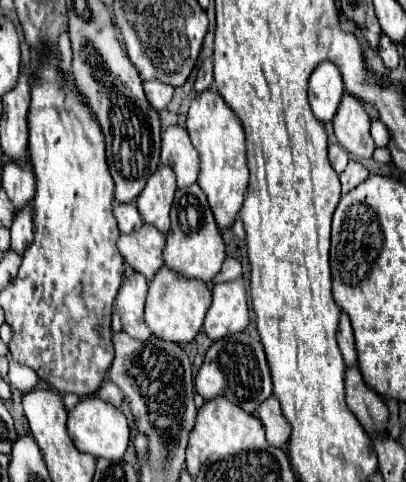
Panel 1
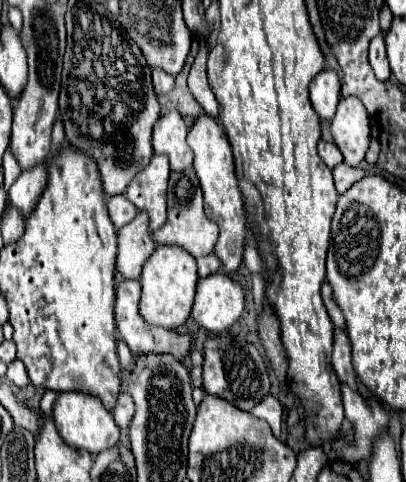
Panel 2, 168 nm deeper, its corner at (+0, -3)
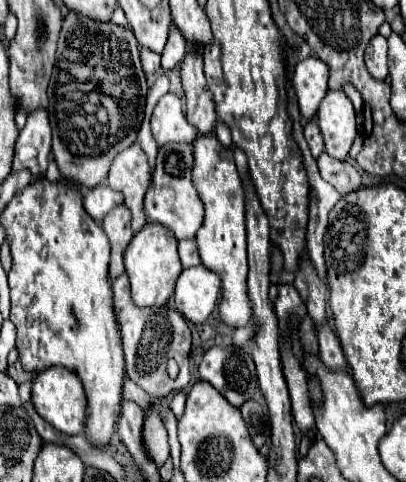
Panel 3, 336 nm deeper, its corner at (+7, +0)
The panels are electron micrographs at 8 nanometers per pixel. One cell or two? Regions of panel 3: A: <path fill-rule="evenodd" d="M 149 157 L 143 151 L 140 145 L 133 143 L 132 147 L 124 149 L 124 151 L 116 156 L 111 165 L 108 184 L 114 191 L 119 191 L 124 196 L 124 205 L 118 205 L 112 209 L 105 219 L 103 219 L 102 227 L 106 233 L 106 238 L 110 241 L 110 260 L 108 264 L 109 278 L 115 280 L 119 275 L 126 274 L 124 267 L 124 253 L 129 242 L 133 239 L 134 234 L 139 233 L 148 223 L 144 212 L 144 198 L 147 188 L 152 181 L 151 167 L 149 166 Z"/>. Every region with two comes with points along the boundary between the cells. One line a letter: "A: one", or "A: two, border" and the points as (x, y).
A: two, border (124, 205), (131, 213), (130, 227), (134, 233)

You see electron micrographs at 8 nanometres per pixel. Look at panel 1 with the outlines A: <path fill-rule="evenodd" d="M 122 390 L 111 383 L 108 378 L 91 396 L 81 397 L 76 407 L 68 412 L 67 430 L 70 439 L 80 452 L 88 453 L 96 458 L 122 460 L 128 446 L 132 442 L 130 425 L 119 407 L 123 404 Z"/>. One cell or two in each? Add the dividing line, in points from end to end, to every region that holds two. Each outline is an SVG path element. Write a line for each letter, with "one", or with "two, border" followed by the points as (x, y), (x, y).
A: two, border (92, 396), (101, 398), (118, 408)

